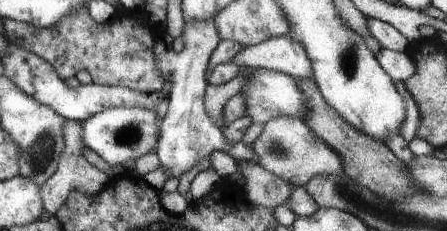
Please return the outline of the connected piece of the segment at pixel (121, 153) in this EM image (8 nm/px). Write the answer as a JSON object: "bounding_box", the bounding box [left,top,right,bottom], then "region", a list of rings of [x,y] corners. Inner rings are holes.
{"bounding_box":[83,107,161,165],"region":[[[112,107],[83,122],[87,146],[101,155],[107,165],[118,165],[129,160],[139,162],[140,157],[157,151],[161,129],[157,112],[149,107]]]}

